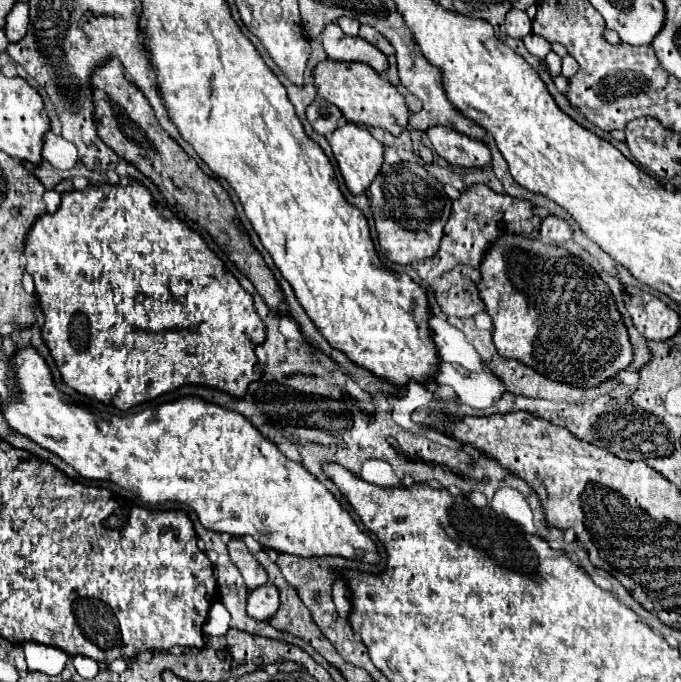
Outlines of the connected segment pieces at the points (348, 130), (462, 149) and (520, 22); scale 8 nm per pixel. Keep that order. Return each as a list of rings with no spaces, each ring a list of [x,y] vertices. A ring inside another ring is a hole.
[[[344,123],[340,125],[332,135],[330,135],[330,145],[332,145],[332,153],[338,161],[340,173],[346,181],[346,187],[350,189],[350,193],[360,195],[368,189],[368,185],[372,183],[372,179],[376,177],[376,173],[380,171],[382,163],[384,163],[384,143],[380,143],[378,139],[374,139],[370,135],[370,131],[366,127],[360,127],[356,123]]]
[[[430,127],[426,131],[434,151],[446,159],[452,167],[486,167],[492,165],[490,149],[482,141],[472,141],[470,137],[464,137],[448,127]]]
[[[510,9],[508,15],[506,15],[506,33],[508,33],[510,37],[522,39],[522,37],[526,37],[530,31],[532,31],[532,27],[530,27],[530,19],[528,19],[526,11]]]

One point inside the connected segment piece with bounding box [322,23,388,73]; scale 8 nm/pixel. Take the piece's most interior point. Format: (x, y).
(340, 47)

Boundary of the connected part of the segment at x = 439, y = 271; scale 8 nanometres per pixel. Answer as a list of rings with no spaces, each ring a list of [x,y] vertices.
[[[472,185],[466,191],[462,191],[462,195],[452,203],[452,213],[444,227],[444,237],[438,253],[416,265],[416,273],[422,281],[426,281],[432,287],[436,303],[446,315],[466,319],[486,311],[478,291],[478,283],[482,281],[480,263],[488,253],[490,245],[496,243],[502,235],[536,239],[540,233],[542,217],[536,215],[534,209],[534,203],[494,193],[488,185]]]

